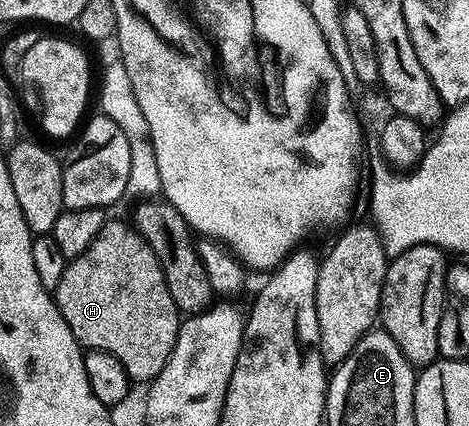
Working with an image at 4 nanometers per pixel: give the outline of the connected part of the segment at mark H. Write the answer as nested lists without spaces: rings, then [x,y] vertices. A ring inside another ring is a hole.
[[[106,220],[99,235],[95,235],[95,243],[91,243],[83,255],[72,258],[66,264],[55,290],[55,300],[63,319],[67,319],[67,327],[71,327],[71,335],[75,335],[82,347],[115,355],[115,359],[123,363],[130,382],[150,382],[159,375],[159,371],[163,371],[175,347],[183,317],[175,299],[171,299],[171,291],[167,291],[161,258],[155,255],[140,231],[128,220],[125,221]]]

